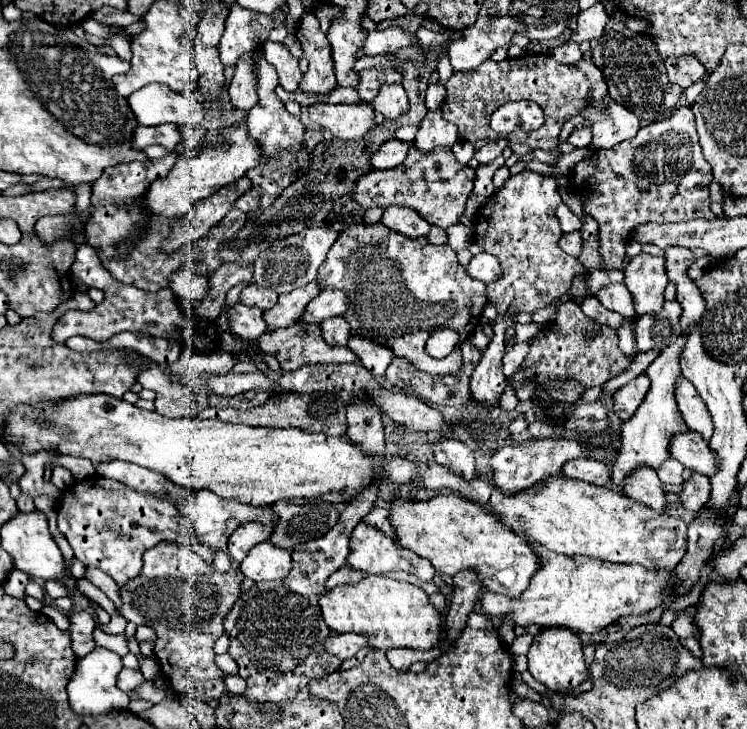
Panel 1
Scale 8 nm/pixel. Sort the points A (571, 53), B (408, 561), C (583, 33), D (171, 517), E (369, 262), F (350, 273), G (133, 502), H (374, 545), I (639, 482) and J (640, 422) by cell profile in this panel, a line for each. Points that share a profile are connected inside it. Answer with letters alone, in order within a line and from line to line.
A
B H
C
D G
E F
I
J

